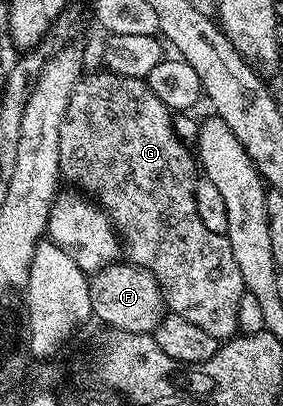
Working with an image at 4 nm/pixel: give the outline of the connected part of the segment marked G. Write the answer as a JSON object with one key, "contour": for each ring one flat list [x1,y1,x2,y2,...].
{"contour":[[98,71,93,73,92,76,87,74,79,79,75,83,73,94,69,98,69,106,65,110,65,118,61,122,61,138,59,139,60,177,66,183,67,180,71,183,68,185,82,190,103,209,103,213,111,219,111,224,115,227,115,234,119,238,122,255,136,268,144,268,146,272,153,276,163,292,163,303,170,311,177,313,181,318,186,318,189,322,194,322,196,326,201,326,201,330,206,330,209,334,213,334,213,338,226,342,239,332,237,305,241,302,241,294,245,291,243,279,241,278,241,269,237,267,237,262,233,258,233,248,229,246,226,235,213,234,213,230,209,230,209,226,203,224,203,219,197,210,195,202,197,164,193,159,192,153,191,156,187,153,188,145,180,140,179,135,175,132,173,112,161,102,160,98,157,98,157,95,153,94,146,79,138,80,128,76,119,76,116,72]]}

